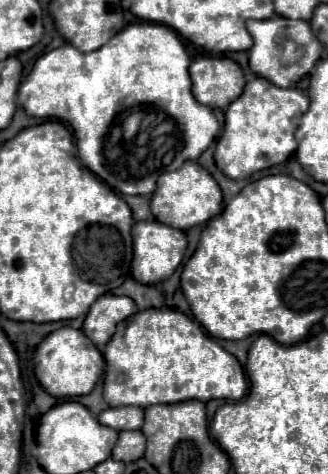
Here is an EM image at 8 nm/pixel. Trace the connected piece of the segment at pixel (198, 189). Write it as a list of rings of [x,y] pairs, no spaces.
[[[188,160],[178,170],[166,172],[158,178],[158,188],[152,194],[150,208],[158,222],[178,230],[190,230],[192,226],[214,218],[222,210],[222,192],[216,180],[198,162]]]

